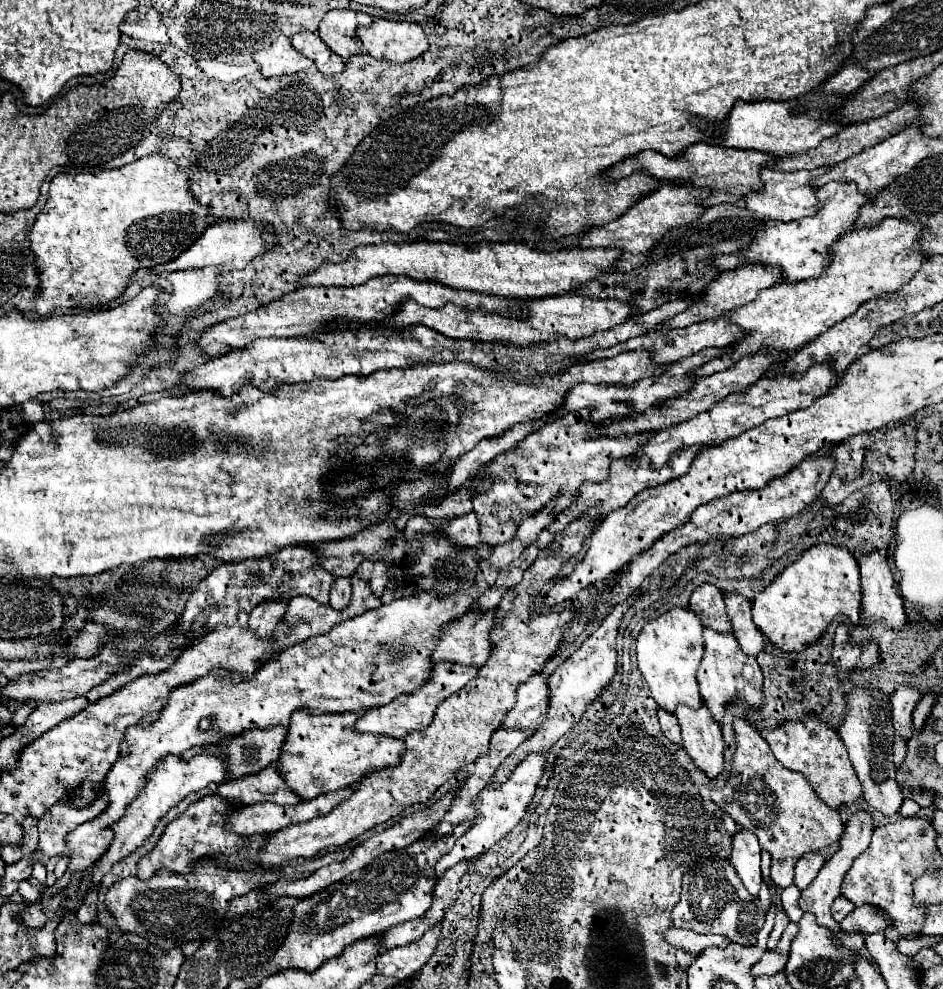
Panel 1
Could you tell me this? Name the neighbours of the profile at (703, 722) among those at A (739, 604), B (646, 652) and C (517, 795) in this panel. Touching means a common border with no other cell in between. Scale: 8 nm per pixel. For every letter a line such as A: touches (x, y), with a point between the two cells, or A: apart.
A: apart
B: touches (687, 706)
C: apart

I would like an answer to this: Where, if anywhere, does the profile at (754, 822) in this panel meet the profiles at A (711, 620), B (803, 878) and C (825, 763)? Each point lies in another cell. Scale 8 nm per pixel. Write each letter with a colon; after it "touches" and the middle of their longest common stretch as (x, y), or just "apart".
A: apart
B: touches (798, 860)
C: touches (795, 771)

